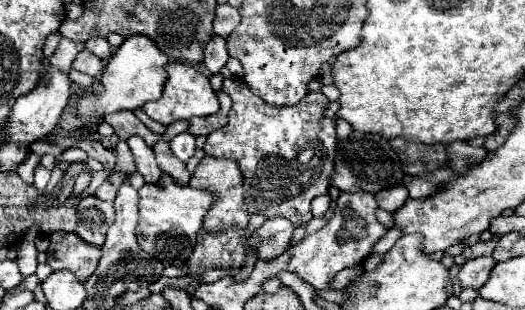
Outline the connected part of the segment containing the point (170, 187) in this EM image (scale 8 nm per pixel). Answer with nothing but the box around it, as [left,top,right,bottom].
[139,174,215,262]

